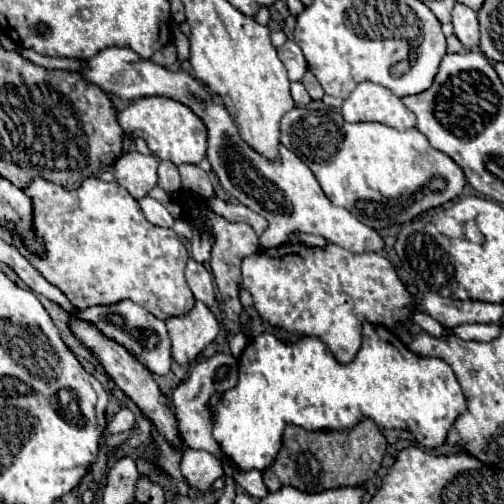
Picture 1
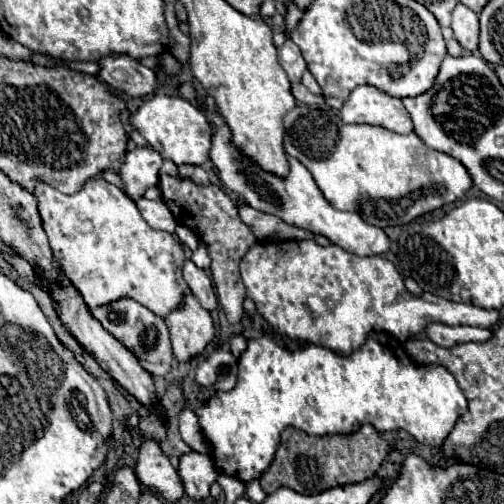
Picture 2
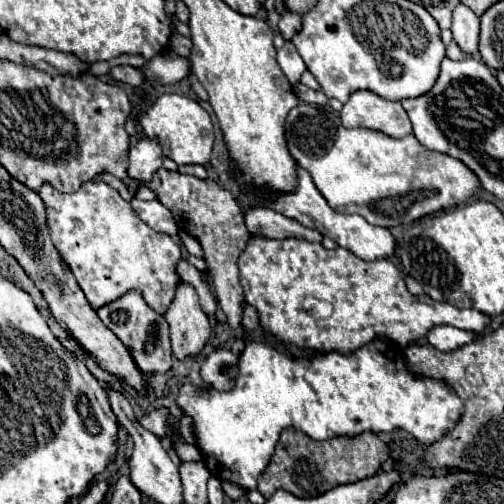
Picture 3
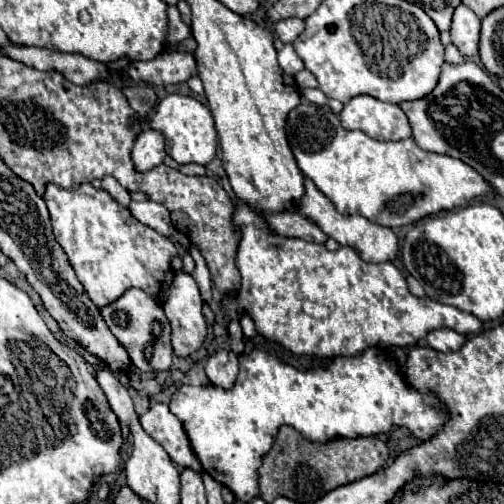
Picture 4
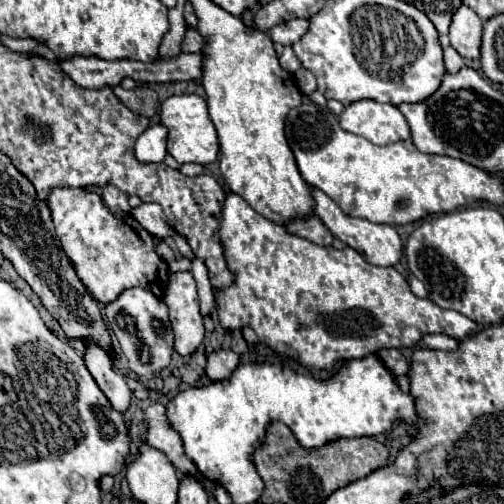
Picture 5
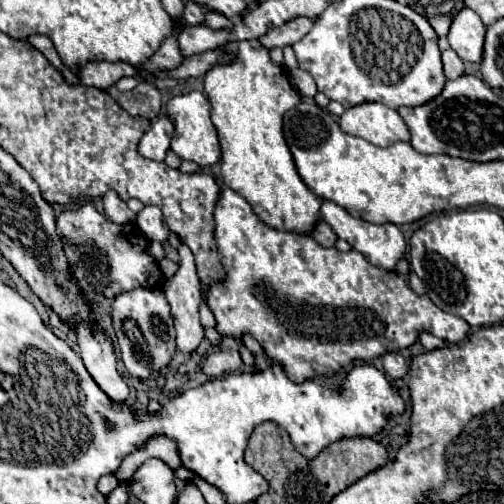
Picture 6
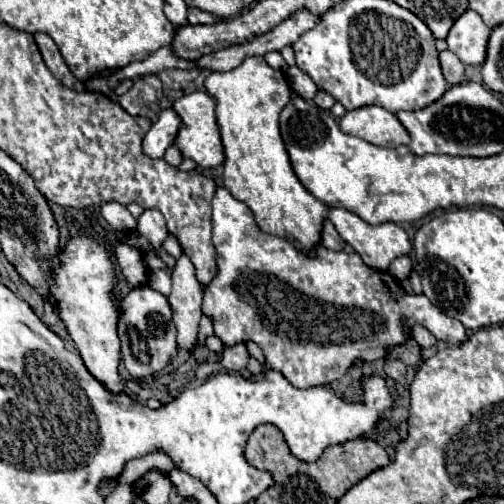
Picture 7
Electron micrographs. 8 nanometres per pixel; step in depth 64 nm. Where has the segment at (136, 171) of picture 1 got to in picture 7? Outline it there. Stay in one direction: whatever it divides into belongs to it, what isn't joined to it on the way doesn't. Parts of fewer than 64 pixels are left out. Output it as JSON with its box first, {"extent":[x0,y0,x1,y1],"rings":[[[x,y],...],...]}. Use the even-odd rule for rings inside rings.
{"extent":[142,108,182,158],"rings":[[[174,108],[162,110],[158,120],[152,124],[150,132],[144,136],[144,142],[142,142],[144,154],[150,158],[162,158],[166,148],[174,142],[180,126],[182,126],[182,120]]]}

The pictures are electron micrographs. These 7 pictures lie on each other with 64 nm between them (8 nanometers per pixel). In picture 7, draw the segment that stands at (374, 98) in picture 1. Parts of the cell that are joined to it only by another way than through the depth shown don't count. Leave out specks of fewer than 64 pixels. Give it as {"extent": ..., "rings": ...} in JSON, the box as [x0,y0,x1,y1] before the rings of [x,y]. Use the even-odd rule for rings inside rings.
{"extent":[340,106,410,148],"rings":[[[364,106],[346,112],[340,118],[340,130],[358,136],[374,146],[396,148],[400,144],[410,144],[410,136],[400,120],[380,106]]]}

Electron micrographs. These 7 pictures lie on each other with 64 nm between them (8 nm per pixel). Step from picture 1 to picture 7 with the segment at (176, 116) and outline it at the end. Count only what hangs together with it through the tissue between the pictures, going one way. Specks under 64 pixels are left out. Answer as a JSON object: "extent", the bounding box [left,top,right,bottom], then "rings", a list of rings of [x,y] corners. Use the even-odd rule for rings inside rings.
{"extent":[174,92,224,168],"rings":[[[192,92],[186,94],[182,98],[178,98],[174,102],[174,110],[180,114],[182,118],[182,128],[178,132],[176,138],[176,146],[182,152],[182,156],[194,160],[198,166],[202,168],[216,168],[224,162],[224,146],[222,146],[222,138],[220,138],[220,128],[216,122],[216,100],[206,94],[206,92]]]}

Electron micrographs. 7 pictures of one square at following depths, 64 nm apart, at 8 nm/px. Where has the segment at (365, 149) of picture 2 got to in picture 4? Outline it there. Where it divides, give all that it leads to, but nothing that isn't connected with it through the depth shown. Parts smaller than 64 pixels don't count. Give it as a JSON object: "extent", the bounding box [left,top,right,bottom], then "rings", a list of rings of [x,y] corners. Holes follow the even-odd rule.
{"extent":[286,104,494,228],"rings":[[[300,104],[288,114],[286,136],[294,158],[306,178],[310,178],[338,208],[340,214],[358,214],[376,222],[380,226],[396,228],[404,224],[412,224],[424,216],[466,206],[470,200],[478,196],[494,196],[494,188],[468,164],[444,154],[424,152],[416,146],[414,138],[398,140],[398,142],[378,142],[358,130],[344,130],[340,118],[332,114],[326,106],[316,108],[314,104]]]}

